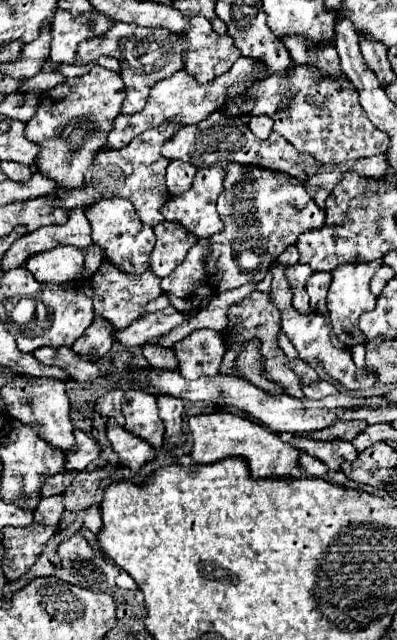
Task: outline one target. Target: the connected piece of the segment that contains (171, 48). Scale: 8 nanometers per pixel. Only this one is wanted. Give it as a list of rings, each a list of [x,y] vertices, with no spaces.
[[[115,22],[115,26],[111,26],[111,30],[107,30],[107,34],[99,36],[99,38],[91,38],[91,42],[83,42],[83,46],[79,46],[79,62],[75,62],[75,64],[89,64],[89,62],[97,60],[97,56],[101,56],[101,54],[113,56],[121,62],[119,74],[125,82],[125,92],[127,92],[121,114],[135,114],[145,106],[145,102],[149,98],[149,90],[157,80],[169,78],[171,74],[175,74],[177,70],[183,68],[183,58],[187,54],[187,46],[185,46],[183,34],[175,34],[175,32],[169,32],[163,28],[143,28],[143,26],[135,26],[135,24]]]

